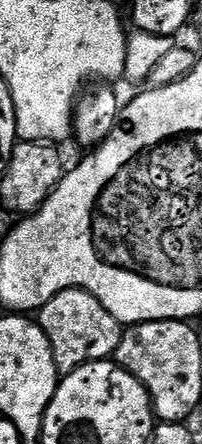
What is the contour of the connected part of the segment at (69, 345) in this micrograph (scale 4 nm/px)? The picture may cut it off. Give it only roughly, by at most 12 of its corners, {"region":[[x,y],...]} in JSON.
{"region":[[91,292],[37,313],[59,373],[109,360],[124,331]]}

